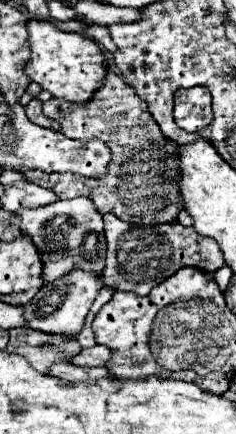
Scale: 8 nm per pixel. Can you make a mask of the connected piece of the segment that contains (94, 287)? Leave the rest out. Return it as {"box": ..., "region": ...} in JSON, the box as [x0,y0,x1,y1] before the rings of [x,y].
{"box":[25,271,103,335],"region":[[[69,271],[69,275],[63,275],[61,279],[55,279],[53,283],[43,285],[37,295],[27,303],[25,319],[27,327],[33,327],[37,331],[45,333],[65,333],[65,335],[77,335],[83,327],[85,315],[89,313],[91,303],[103,289],[103,277],[93,275],[91,271]]]}

